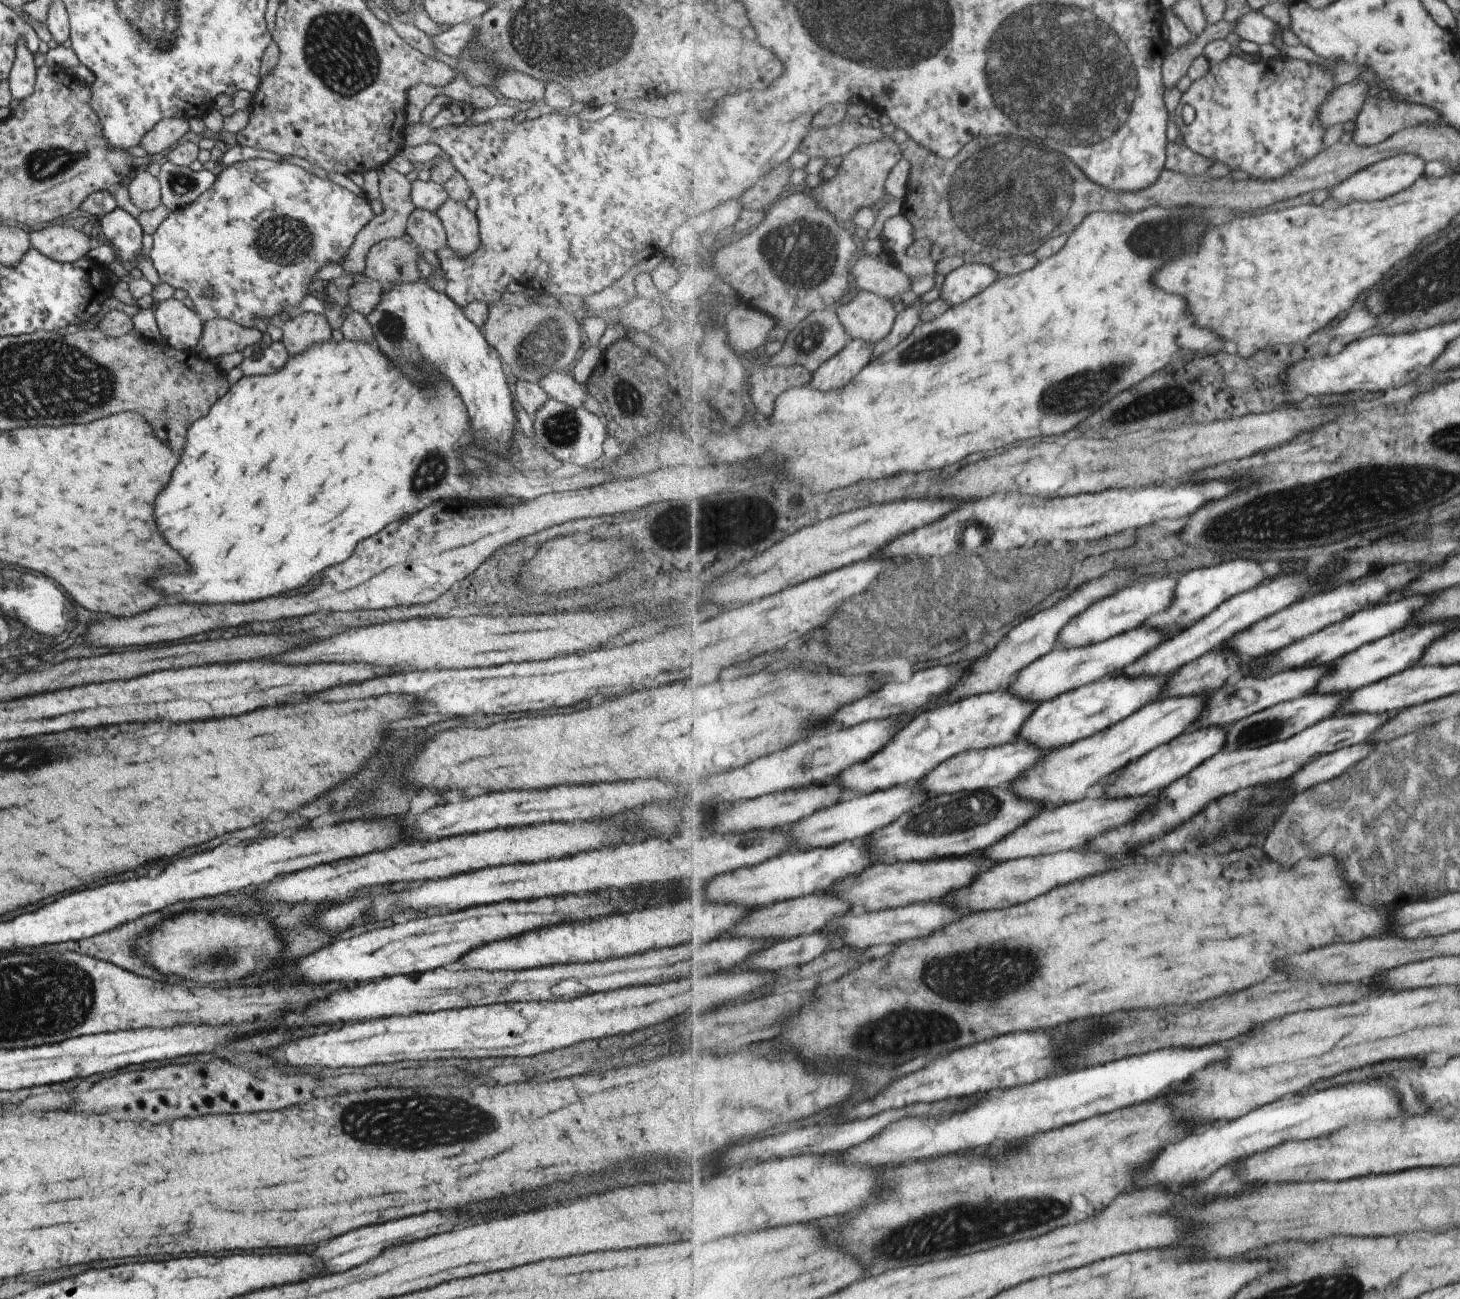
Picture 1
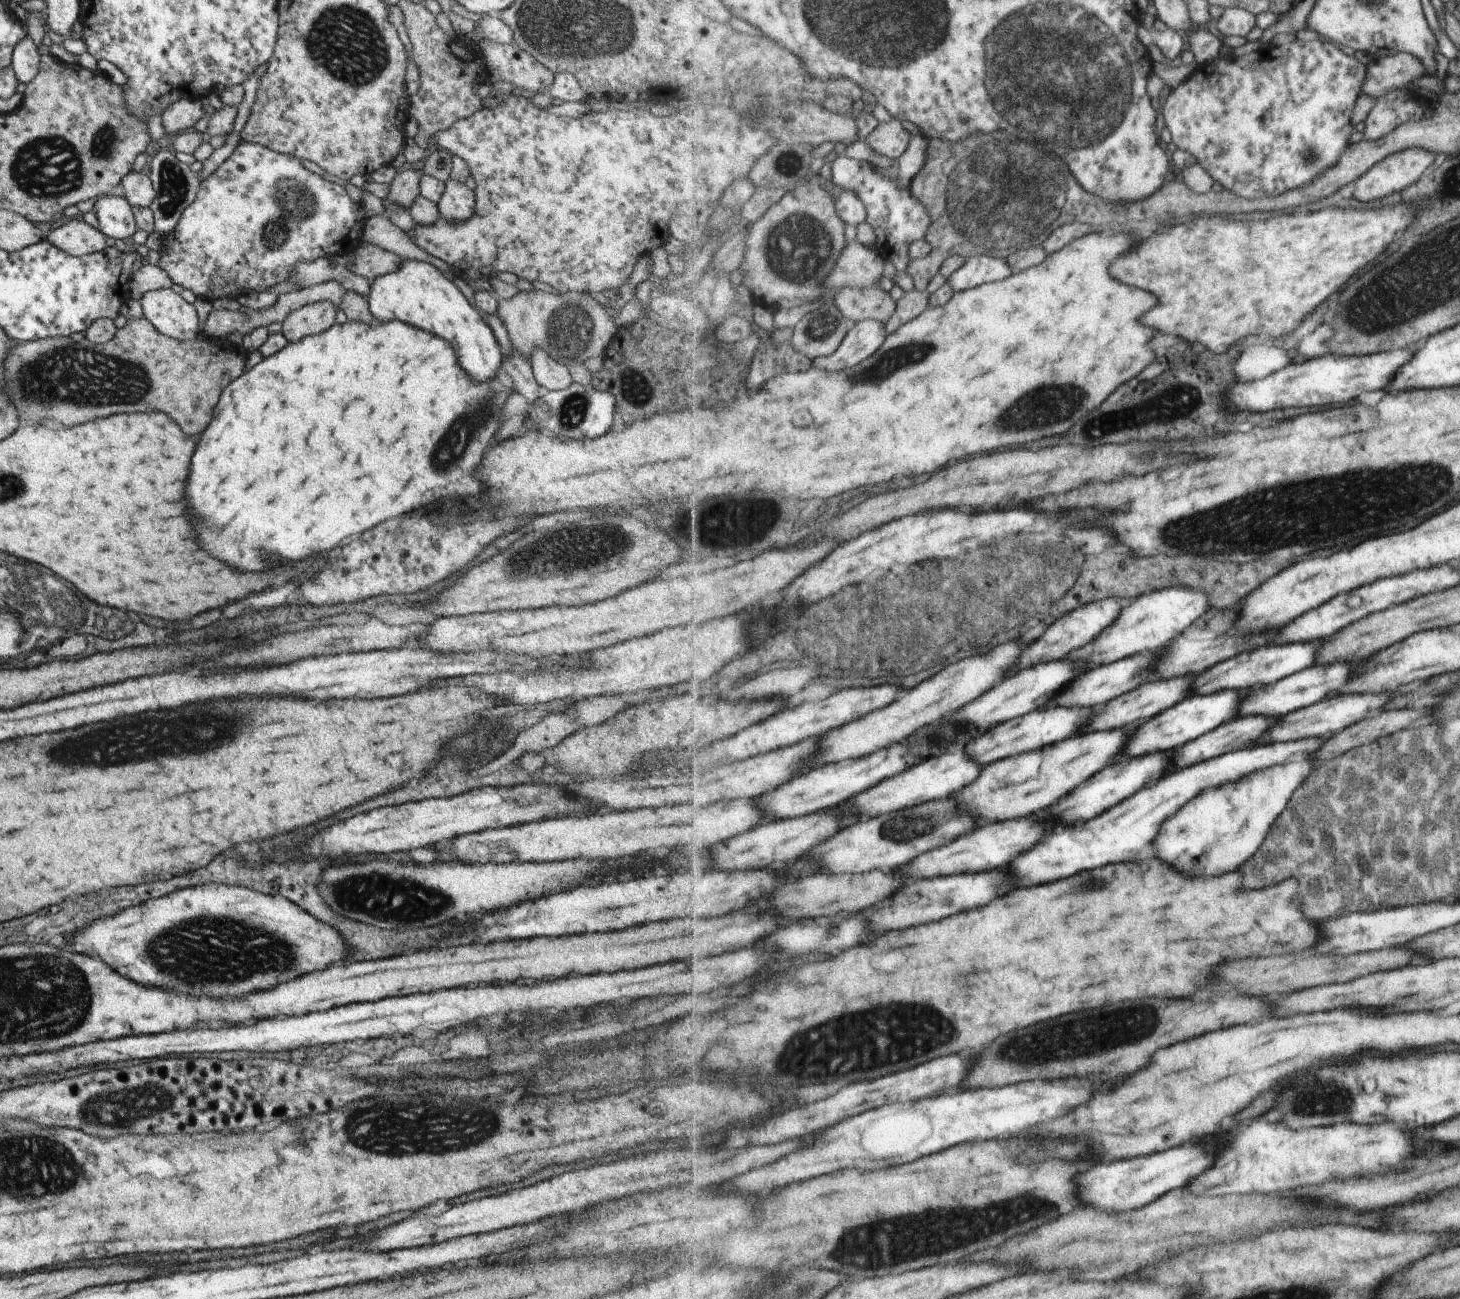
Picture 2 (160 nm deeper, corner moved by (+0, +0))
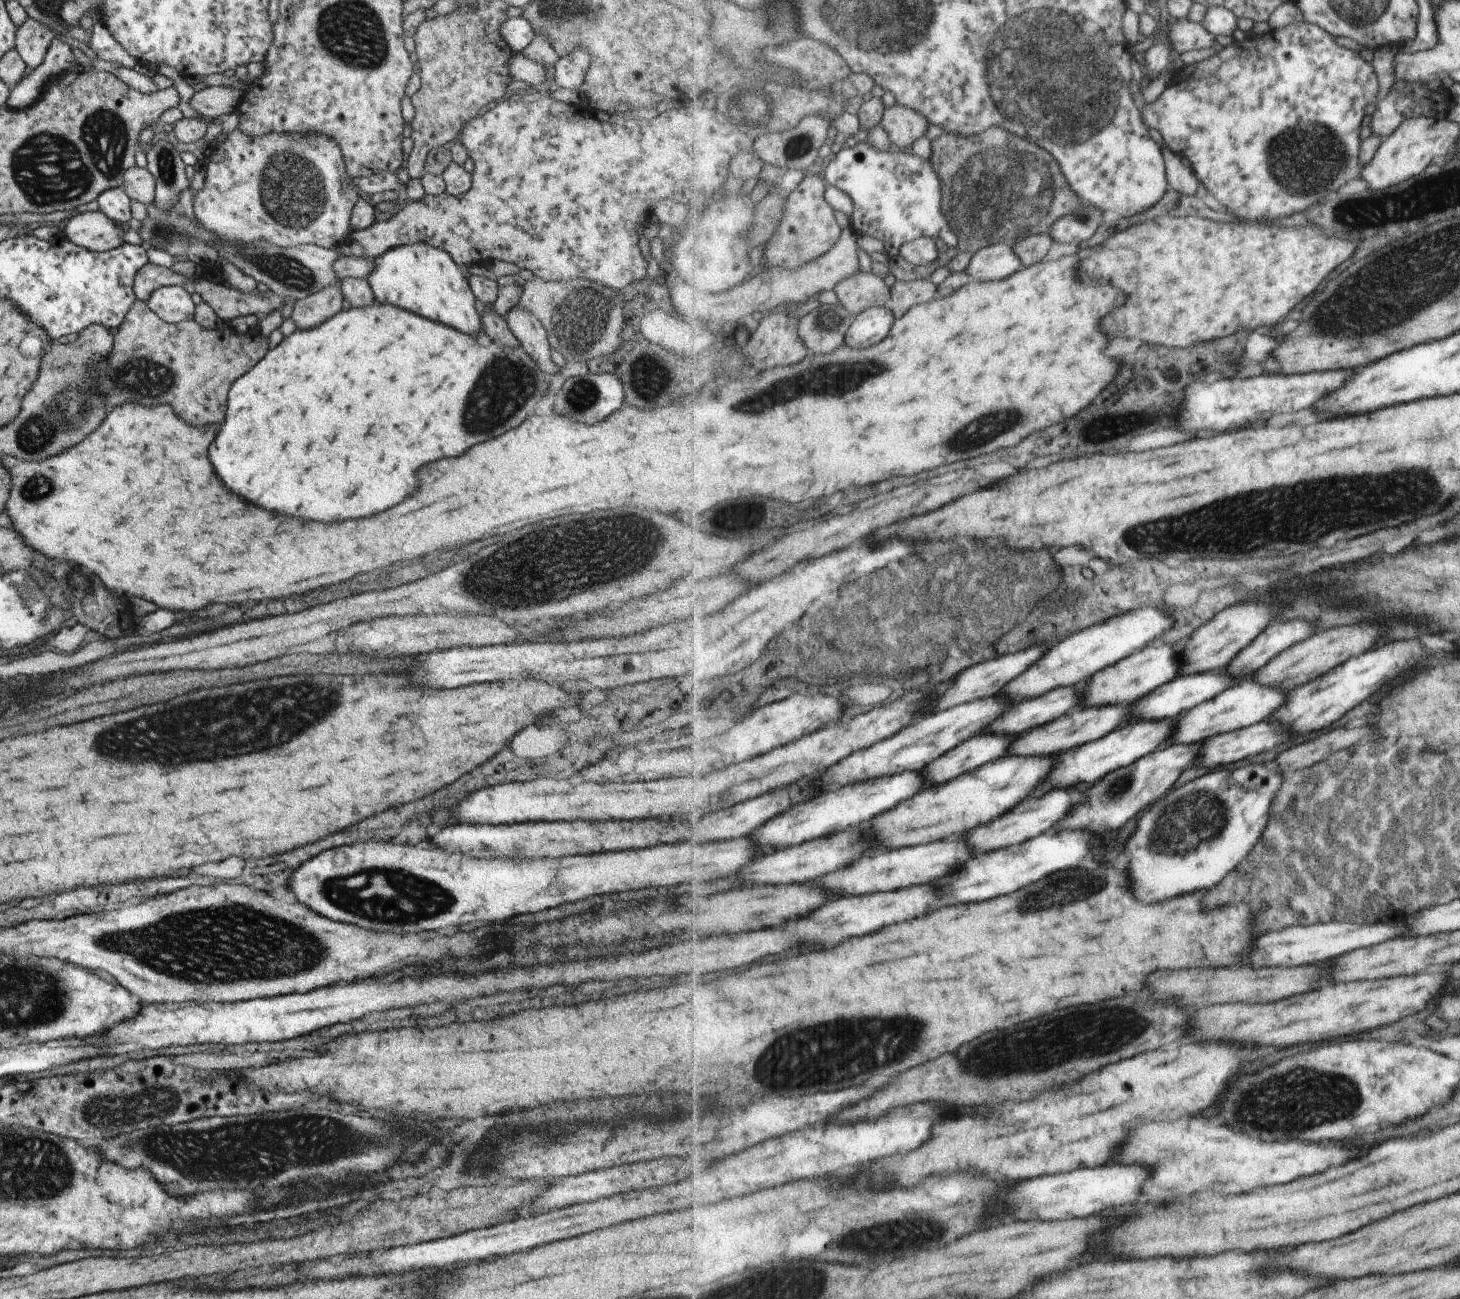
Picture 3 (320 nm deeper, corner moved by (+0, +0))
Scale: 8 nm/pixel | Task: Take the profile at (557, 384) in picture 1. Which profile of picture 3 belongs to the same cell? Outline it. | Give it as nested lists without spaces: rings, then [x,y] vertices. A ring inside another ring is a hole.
[[[515,304],[504,314],[504,319],[519,344],[536,362],[540,371],[551,376],[555,374],[558,369],[551,362],[548,336],[535,315]]]

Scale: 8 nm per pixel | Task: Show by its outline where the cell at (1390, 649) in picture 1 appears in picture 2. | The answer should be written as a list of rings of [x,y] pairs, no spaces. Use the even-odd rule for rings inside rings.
[[[1331,664],[1331,666],[1321,666],[1321,668],[1302,669],[1287,678],[1278,680],[1270,685],[1262,687],[1253,687],[1248,694],[1248,699],[1240,704],[1239,717],[1250,716],[1273,716],[1289,714],[1290,712],[1311,706],[1312,704],[1321,702],[1331,694],[1335,694],[1333,690],[1341,688],[1343,684],[1349,682],[1353,674],[1353,666],[1349,664]]]

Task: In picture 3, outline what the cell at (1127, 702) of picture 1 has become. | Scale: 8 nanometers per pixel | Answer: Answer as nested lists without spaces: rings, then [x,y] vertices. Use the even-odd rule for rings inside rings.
[[[996,733],[971,737],[930,765],[923,767],[924,778],[933,786],[949,782],[965,772],[976,771],[988,762],[1007,756],[1009,744],[1011,744],[1009,738],[997,736]]]

